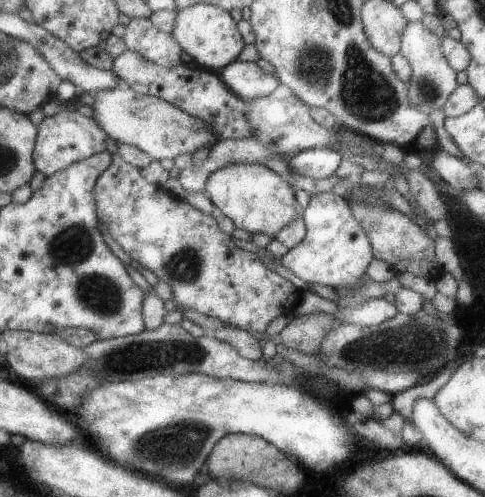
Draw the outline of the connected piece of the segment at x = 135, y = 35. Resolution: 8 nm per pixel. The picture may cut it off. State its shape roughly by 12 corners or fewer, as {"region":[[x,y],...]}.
{"region":[[151,18],[131,19],[130,50],[167,67],[182,64],[182,45]]}

